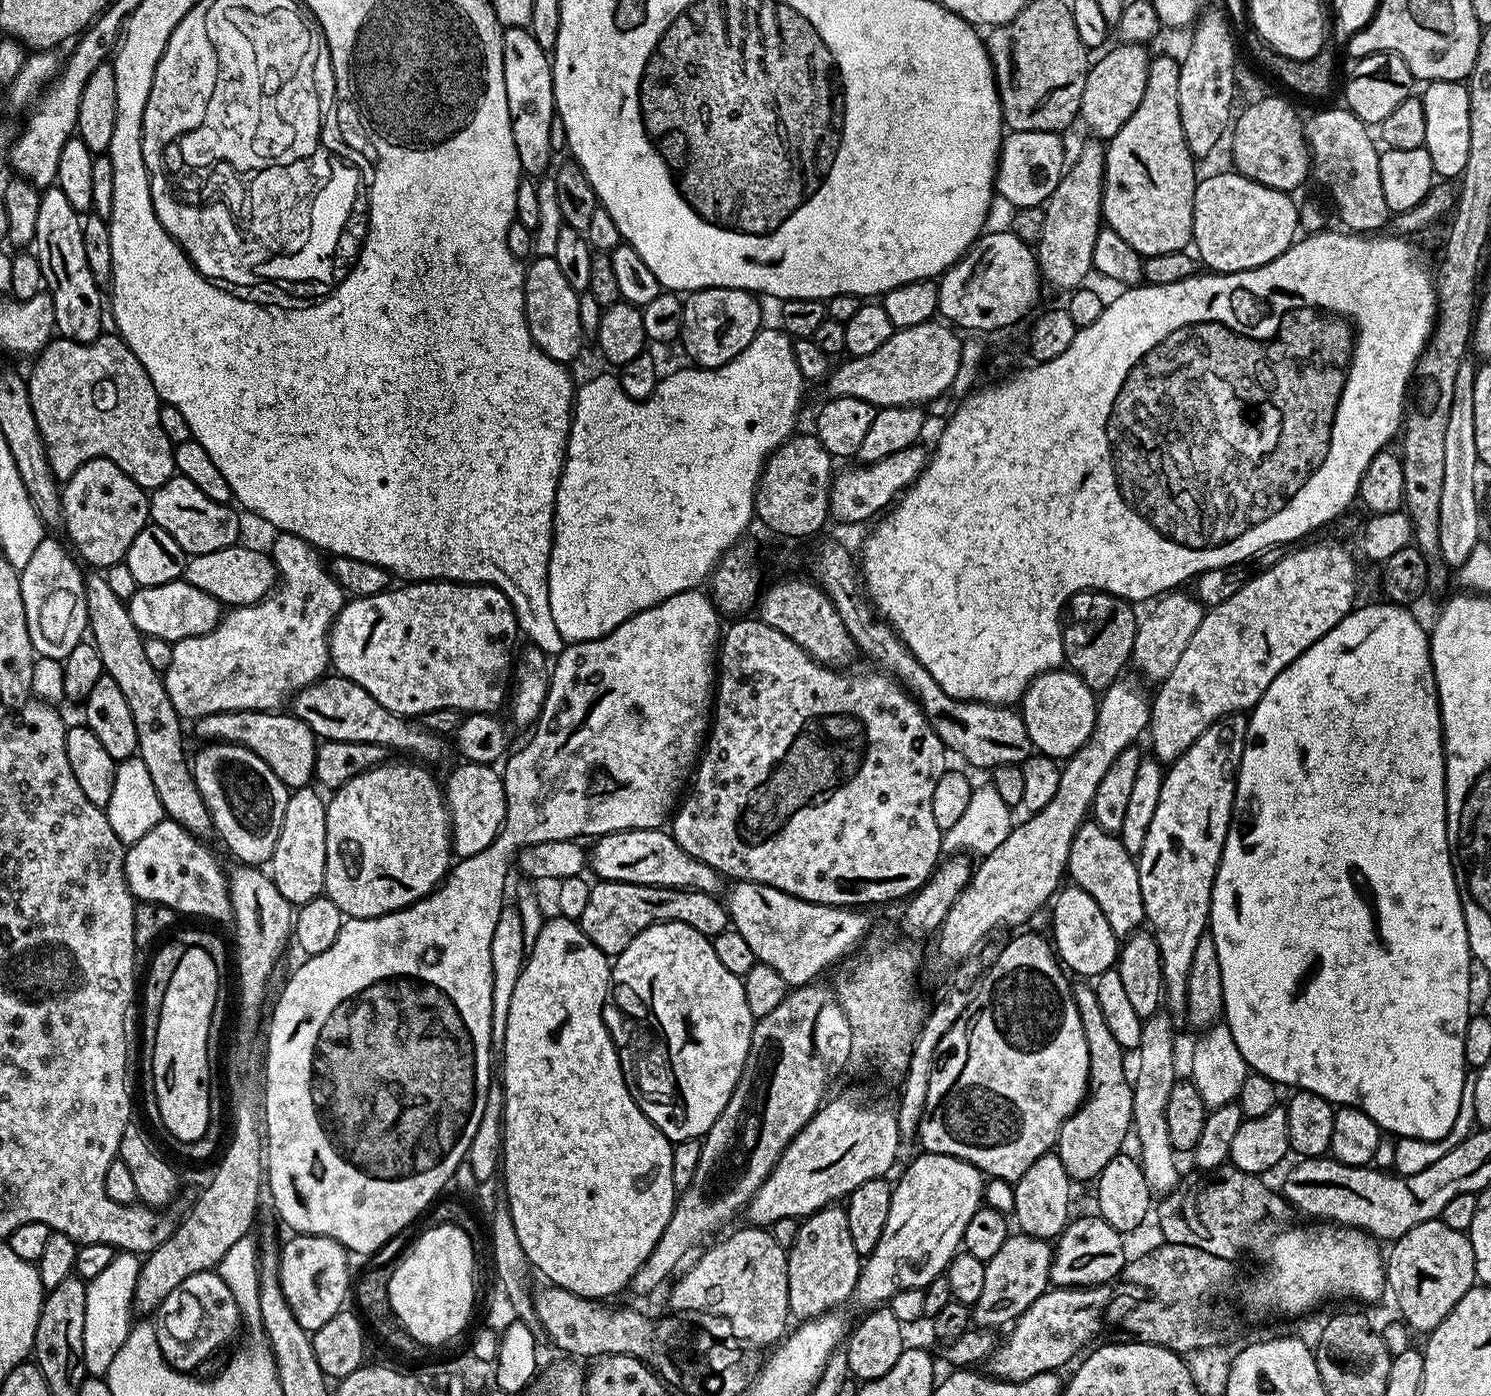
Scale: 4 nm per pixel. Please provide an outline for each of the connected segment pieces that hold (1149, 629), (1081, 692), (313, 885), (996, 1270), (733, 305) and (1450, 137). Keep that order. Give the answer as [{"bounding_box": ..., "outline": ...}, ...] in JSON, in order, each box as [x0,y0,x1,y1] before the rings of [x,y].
[{"bounding_box":[1132,590,1205,684],"outline":[[[1173,590],[1157,599],[1150,616],[1137,625],[1132,651],[1132,664],[1154,684],[1167,678],[1170,670],[1174,670],[1174,662],[1182,658],[1182,650],[1194,638],[1194,630],[1202,622],[1205,614],[1205,607],[1196,599],[1195,595],[1184,593],[1184,590]]]},{"bounding_box":[1022,670,1097,762],"outline":[[[1057,670],[1035,676],[1024,691],[1022,701],[1022,715],[1033,749],[1057,762],[1067,761],[1090,738],[1096,725],[1097,707],[1097,693],[1088,688],[1076,672]]]},{"bounding_box":[270,786,328,906],"outline":[[[305,786],[295,789],[295,791],[289,795],[288,801],[286,802],[286,814],[282,814],[282,826],[280,827],[280,833],[278,834],[278,842],[274,846],[274,854],[270,861],[270,875],[274,882],[274,886],[278,886],[278,894],[282,894],[282,898],[286,898],[286,902],[293,906],[299,906],[306,902],[310,902],[314,898],[321,896],[324,892],[324,879],[326,878],[326,814],[328,813],[328,809],[326,807],[325,797],[322,798],[319,794],[321,795],[315,787]]]},{"bounding_box":[972,1234,1053,1330],"outline":[[[1023,1234],[1009,1235],[1006,1242],[1002,1242],[1002,1250],[994,1254],[994,1258],[986,1261],[986,1283],[982,1289],[982,1298],[972,1308],[972,1319],[975,1327],[985,1330],[1000,1330],[1011,1325],[1042,1293],[1047,1292],[1050,1287],[1052,1274],[1053,1245],[1047,1240],[1039,1240],[1037,1236],[1025,1236]]]},{"bounding_box":[680,288,762,368],"outline":[[[698,288],[684,300],[680,340],[693,365],[717,368],[733,360],[756,337],[762,327],[760,304],[744,288]]]},{"bounding_box":[1420,80,1470,178],"outline":[[[1433,80],[1422,92],[1420,101],[1426,110],[1426,142],[1423,148],[1430,154],[1430,162],[1434,166],[1437,177],[1460,178],[1466,170],[1466,162],[1470,157],[1470,98],[1468,84],[1458,80]]]}]

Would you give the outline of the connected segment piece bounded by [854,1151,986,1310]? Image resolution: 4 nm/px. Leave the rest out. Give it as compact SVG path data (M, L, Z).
M921 1151L920 1156L916 1156L908 1164L908 1169L900 1176L900 1181L895 1181L892 1197L890 1198L890 1214L886 1218L886 1230L882 1230L882 1238L878 1238L878 1246L874 1246L874 1250L863 1261L860 1277L856 1283L854 1293L855 1303L860 1303L864 1310L871 1310L884 1305L887 1305L894 1294L898 1294L898 1290L910 1290L911 1288L922 1288L930 1282L934 1282L934 1278L945 1275L948 1271L948 1263L957 1256L961 1251L964 1235L966 1234L966 1226L970 1226L970 1222L974 1218L974 1214L979 1212L984 1199L984 1185L986 1177L983 1172L977 1170L973 1164L965 1160L959 1160L953 1156L946 1154L934 1154L933 1152Z

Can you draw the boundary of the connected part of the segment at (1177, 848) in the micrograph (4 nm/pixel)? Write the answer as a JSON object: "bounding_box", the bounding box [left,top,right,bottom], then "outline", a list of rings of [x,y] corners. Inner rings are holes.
{"bounding_box":[1136,712,1248,1013],"outline":[[[1234,712],[1214,722],[1177,758],[1162,782],[1162,798],[1150,821],[1146,846],[1136,869],[1142,886],[1144,919],[1158,942],[1164,975],[1164,998],[1169,1013],[1187,1013],[1186,982],[1198,938],[1209,927],[1212,887],[1220,865],[1228,825],[1234,820],[1236,769],[1248,737],[1248,716]]]}

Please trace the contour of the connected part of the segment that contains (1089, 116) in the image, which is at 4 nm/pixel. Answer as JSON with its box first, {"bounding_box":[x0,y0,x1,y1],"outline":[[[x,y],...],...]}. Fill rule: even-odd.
{"bounding_box":[1078,42,1149,142],"outline":[[[1120,42],[1117,45],[1117,48],[1109,47],[1103,53],[1105,56],[1089,67],[1078,113],[1079,119],[1084,119],[1085,126],[1092,131],[1089,133],[1104,142],[1111,140],[1122,126],[1126,126],[1130,114],[1138,110],[1138,102],[1142,102],[1142,94],[1146,94],[1149,49],[1142,44]]]}

